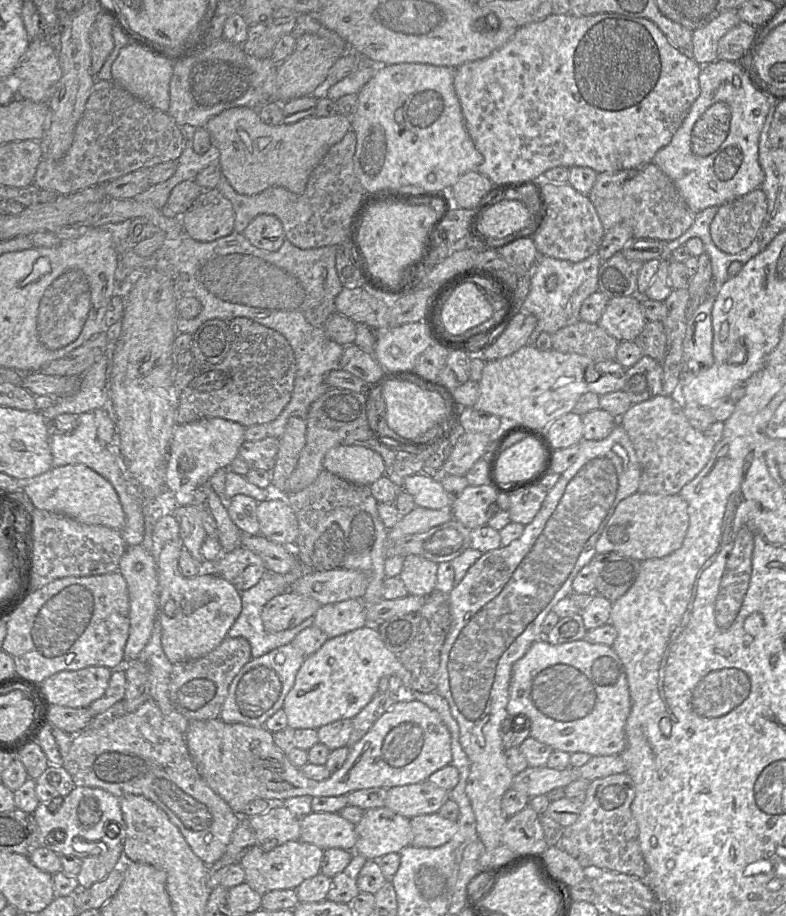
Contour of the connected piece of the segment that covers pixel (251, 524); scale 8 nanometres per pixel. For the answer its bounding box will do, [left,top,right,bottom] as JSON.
[227,494,260,535]

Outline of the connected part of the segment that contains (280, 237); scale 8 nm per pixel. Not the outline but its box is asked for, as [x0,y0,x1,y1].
[242,214,286,252]

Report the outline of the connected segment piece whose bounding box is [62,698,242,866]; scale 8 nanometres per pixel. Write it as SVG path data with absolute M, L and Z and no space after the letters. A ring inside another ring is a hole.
M151 698L132 713L118 717L100 728L84 729L74 735L62 767L70 774L76 787L100 788L117 798L128 794L142 795L154 802L177 826L194 854L207 866L225 854L242 818L208 786L189 754L185 736L165 718Z

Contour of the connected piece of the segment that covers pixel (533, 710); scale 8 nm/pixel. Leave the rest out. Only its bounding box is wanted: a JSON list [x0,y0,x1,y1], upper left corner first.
[506,637,631,756]

